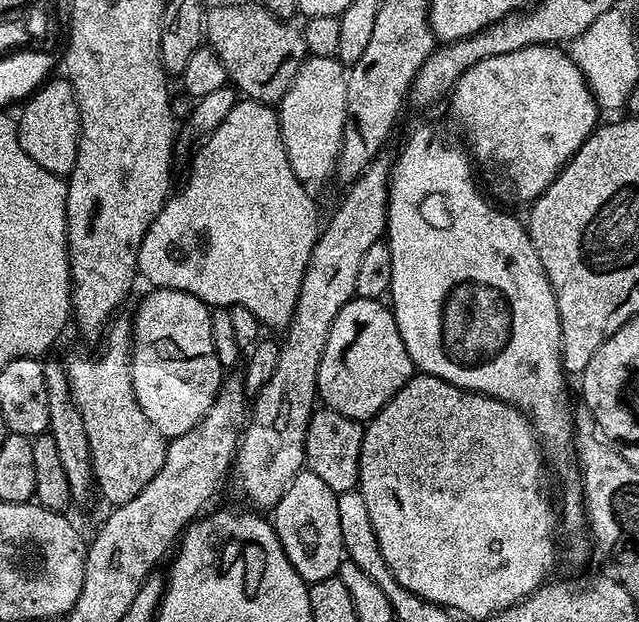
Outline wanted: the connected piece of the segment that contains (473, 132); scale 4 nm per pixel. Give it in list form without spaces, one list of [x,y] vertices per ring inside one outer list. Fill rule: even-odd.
[[[532,44],[517,52],[483,58],[461,75],[448,97],[457,124],[465,131],[464,143],[472,163],[483,184],[485,179],[488,195],[502,205],[532,205],[598,127],[599,109],[589,83],[572,55],[560,50],[557,46]]]

